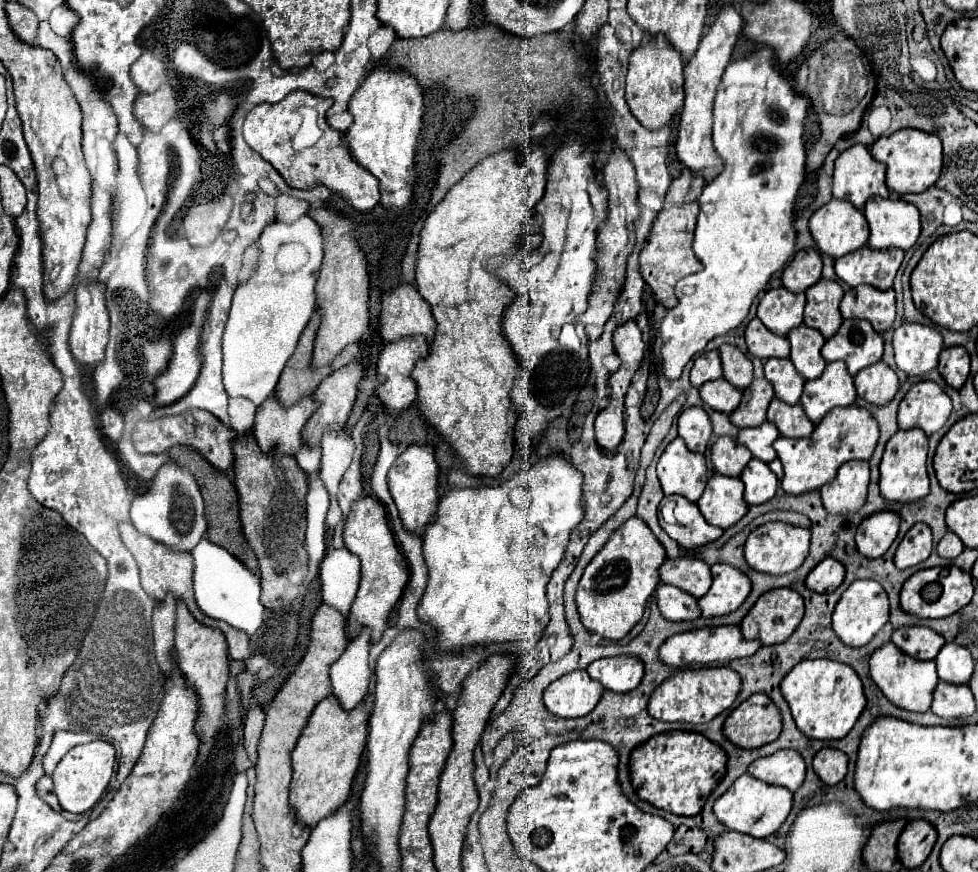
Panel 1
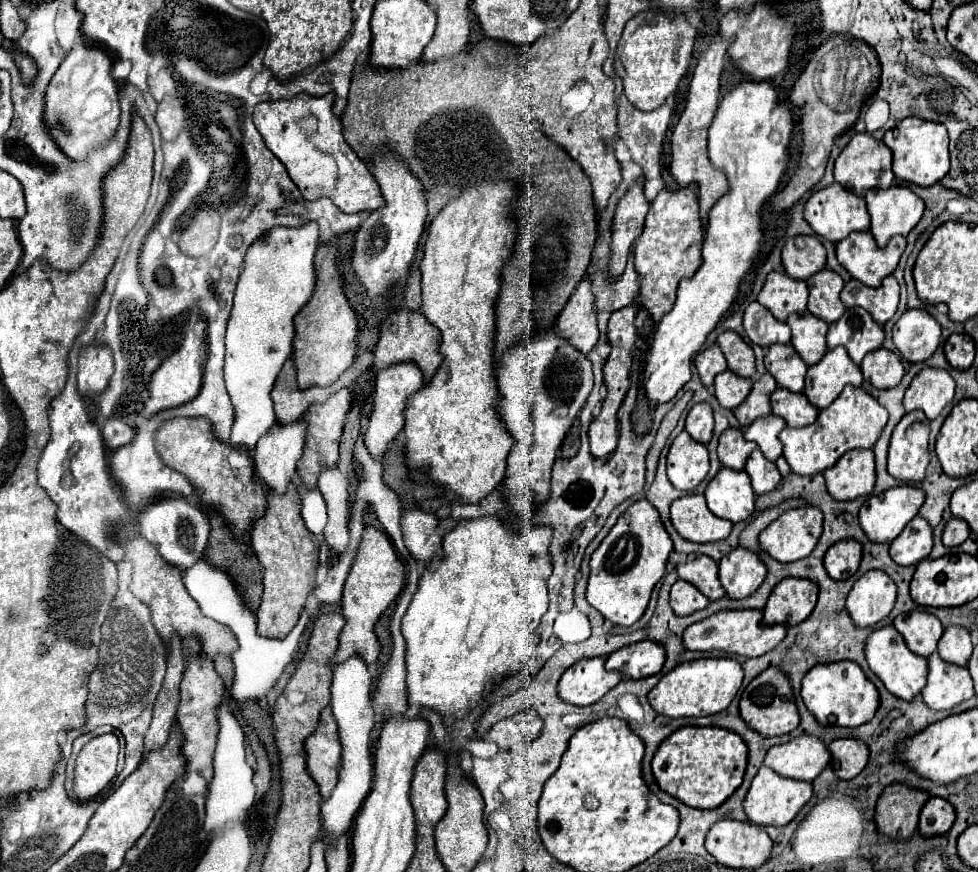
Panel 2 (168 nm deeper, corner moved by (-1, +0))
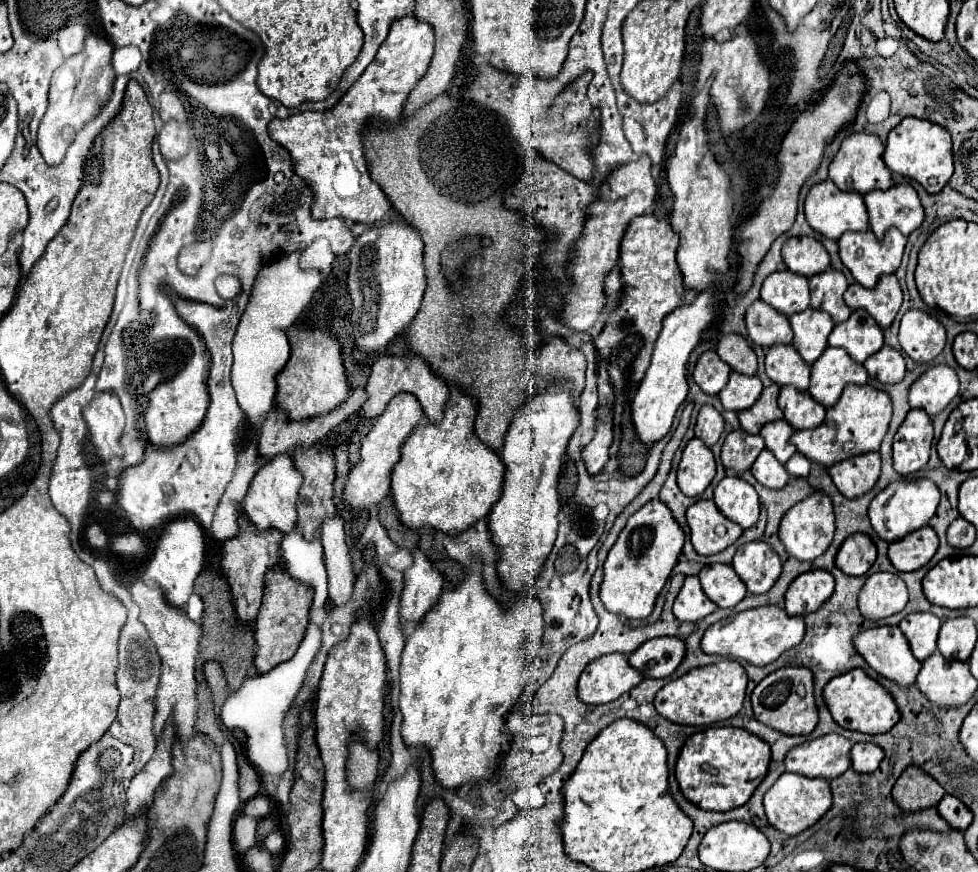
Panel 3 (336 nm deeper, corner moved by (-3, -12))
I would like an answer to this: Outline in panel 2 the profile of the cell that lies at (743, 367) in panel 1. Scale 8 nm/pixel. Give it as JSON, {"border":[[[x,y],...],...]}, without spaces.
{"border":[[[725,331],[717,337],[717,343],[729,363],[729,369],[739,377],[751,379],[755,375],[755,355],[753,349],[733,331]]]}

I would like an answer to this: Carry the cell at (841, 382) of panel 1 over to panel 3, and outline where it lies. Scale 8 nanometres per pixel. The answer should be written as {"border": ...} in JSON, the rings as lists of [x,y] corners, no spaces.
{"border":[[[827,347],[823,355],[811,365],[809,393],[815,401],[831,407],[841,397],[847,383],[867,383],[867,373],[861,363],[853,361],[841,347]]]}

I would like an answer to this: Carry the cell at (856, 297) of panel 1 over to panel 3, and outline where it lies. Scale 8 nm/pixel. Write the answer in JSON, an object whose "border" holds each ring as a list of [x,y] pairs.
{"border":[[[881,275],[873,289],[853,283],[845,291],[845,303],[851,309],[865,309],[881,329],[887,329],[903,301],[903,293],[895,275]]]}

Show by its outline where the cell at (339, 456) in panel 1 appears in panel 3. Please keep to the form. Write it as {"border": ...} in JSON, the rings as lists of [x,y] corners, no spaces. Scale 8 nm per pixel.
{"border":[[[339,515],[331,517],[321,527],[321,543],[323,543],[327,577],[329,577],[329,601],[339,607],[351,599],[353,583],[355,583],[349,547],[345,543],[343,519]]]}

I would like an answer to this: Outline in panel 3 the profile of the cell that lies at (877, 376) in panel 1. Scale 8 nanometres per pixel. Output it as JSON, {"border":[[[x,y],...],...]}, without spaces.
{"border":[[[883,345],[877,353],[867,357],[863,365],[869,371],[869,377],[881,383],[897,383],[905,377],[905,359],[891,345]]]}

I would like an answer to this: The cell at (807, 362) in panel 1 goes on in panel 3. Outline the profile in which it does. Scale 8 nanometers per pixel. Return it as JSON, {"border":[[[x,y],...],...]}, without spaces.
{"border":[[[807,307],[805,311],[789,317],[793,327],[793,347],[799,351],[805,363],[813,363],[827,347],[827,337],[833,329],[829,313]]]}

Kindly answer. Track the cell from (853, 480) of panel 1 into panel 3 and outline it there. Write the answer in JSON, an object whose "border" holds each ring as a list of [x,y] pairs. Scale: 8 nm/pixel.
{"border":[[[877,451],[861,453],[857,457],[849,457],[829,467],[833,483],[849,499],[871,491],[879,479],[879,471],[881,471],[881,457]]]}

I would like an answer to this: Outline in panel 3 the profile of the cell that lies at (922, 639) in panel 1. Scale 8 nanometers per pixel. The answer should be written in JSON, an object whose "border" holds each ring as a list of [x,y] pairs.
{"border":[[[911,613],[899,623],[905,633],[913,655],[923,661],[937,649],[937,633],[941,627],[941,619],[933,613]]]}

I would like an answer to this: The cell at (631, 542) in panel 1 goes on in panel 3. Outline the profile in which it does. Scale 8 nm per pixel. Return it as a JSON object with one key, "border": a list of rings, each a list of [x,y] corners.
{"border":[[[659,497],[633,513],[605,561],[605,579],[601,583],[601,601],[605,607],[617,615],[625,615],[627,619],[647,617],[679,559],[683,543],[685,531]]]}

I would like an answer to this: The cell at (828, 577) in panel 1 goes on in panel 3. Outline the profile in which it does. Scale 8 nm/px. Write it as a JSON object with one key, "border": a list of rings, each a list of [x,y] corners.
{"border":[[[853,533],[837,553],[837,567],[847,575],[863,575],[877,559],[877,547],[865,533]]]}

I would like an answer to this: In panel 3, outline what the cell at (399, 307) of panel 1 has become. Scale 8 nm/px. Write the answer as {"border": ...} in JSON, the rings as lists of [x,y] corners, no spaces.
{"border":[[[381,355],[369,373],[369,381],[367,381],[367,401],[361,407],[359,415],[361,419],[375,419],[379,417],[387,403],[397,395],[397,393],[411,393],[419,399],[427,421],[431,423],[439,423],[443,419],[443,411],[445,411],[445,399],[449,399],[449,387],[445,385],[445,381],[441,381],[441,377],[437,377],[435,373],[431,373],[429,365],[425,365],[425,361],[421,361],[421,357],[417,355],[405,355],[405,357],[393,357],[393,355]]]}

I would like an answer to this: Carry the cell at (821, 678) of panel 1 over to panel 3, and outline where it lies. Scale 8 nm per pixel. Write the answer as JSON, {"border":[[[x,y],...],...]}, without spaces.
{"border":[[[851,669],[841,677],[833,677],[833,681],[829,681],[829,685],[825,687],[825,701],[829,705],[833,719],[841,727],[869,733],[869,735],[889,731],[901,719],[901,713],[893,695],[875,679],[871,679],[863,669]]]}

